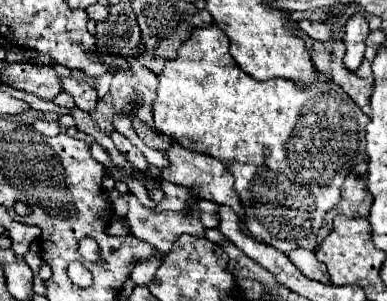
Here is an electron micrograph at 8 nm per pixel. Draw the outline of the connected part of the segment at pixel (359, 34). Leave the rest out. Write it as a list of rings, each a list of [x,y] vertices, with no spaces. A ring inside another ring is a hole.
[[[352,16],[346,26],[344,26],[344,44],[346,44],[346,54],[344,54],[344,66],[350,72],[356,72],[360,62],[364,60],[364,40],[370,34],[368,22],[362,16]]]

